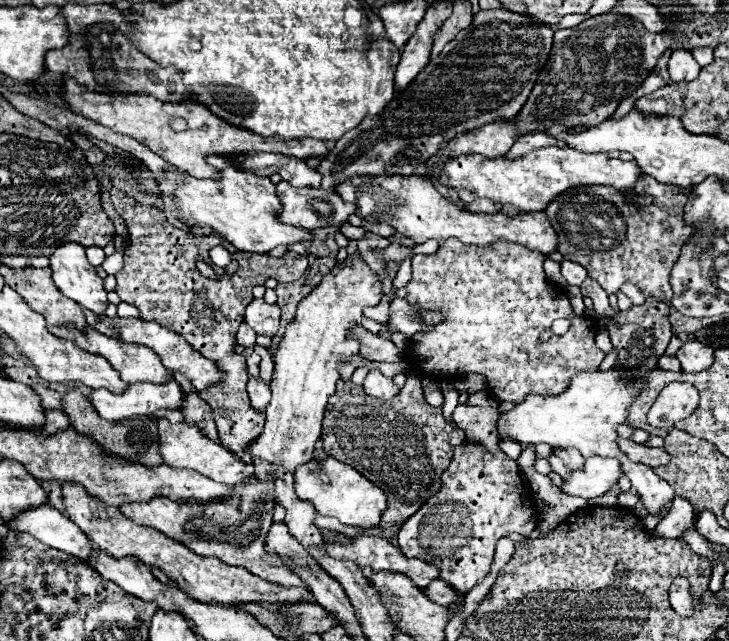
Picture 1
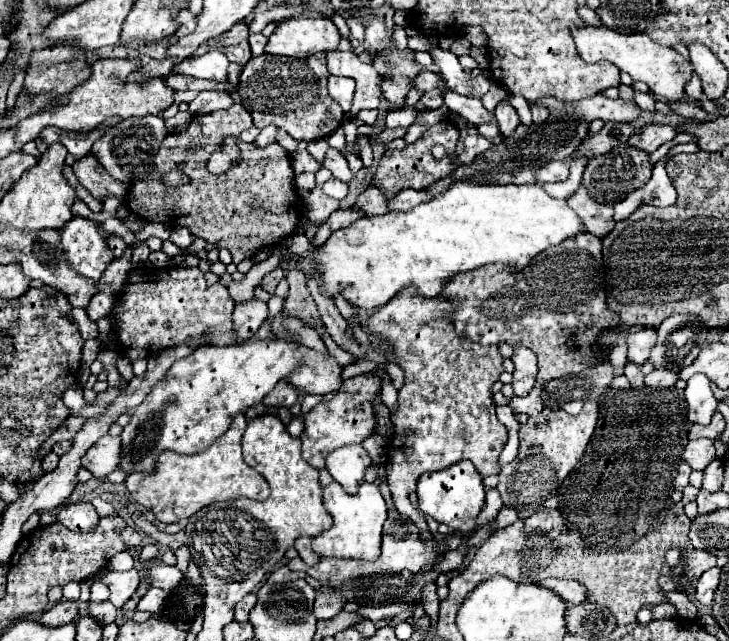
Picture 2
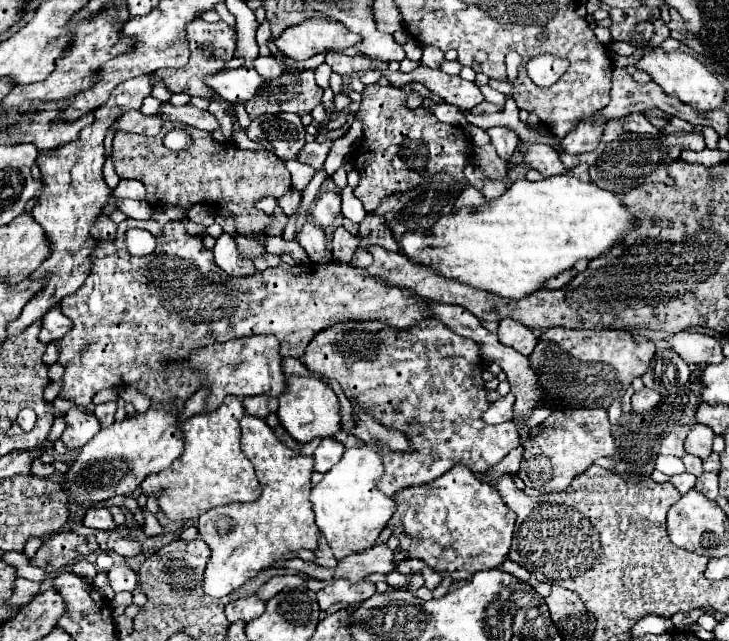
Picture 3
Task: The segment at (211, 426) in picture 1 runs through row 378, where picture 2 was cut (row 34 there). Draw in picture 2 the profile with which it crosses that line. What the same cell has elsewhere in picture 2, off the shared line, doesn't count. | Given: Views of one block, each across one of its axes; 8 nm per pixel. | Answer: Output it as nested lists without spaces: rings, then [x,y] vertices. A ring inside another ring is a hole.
[[[182,10],[182,12],[178,14],[178,22],[180,22],[180,28],[178,28],[178,32],[174,34],[176,38],[182,38],[182,36],[194,32],[194,28],[196,28],[196,16],[194,16],[190,10]]]

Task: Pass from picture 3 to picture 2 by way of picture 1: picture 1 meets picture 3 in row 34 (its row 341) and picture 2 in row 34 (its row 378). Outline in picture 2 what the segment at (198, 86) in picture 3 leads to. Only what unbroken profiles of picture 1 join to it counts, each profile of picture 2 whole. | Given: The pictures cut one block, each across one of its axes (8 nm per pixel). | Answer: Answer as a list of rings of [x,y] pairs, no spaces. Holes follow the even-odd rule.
[[[234,24],[234,28],[230,28],[230,32],[224,32],[222,36],[202,44],[194,56],[204,54],[212,48],[218,48],[226,54],[231,63],[238,63],[242,66],[246,64],[246,60],[250,60],[250,44],[248,44],[248,24]]]

